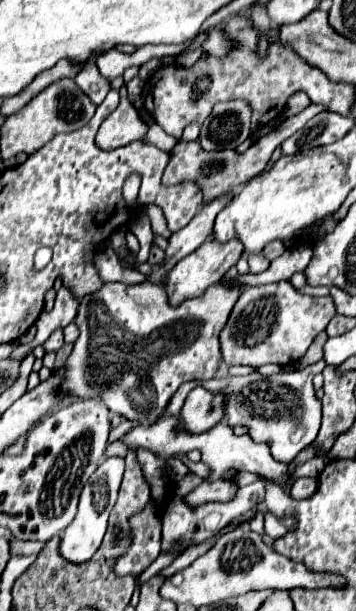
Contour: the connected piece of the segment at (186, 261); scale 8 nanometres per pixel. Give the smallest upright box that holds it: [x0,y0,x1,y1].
[164,238,242,306]

